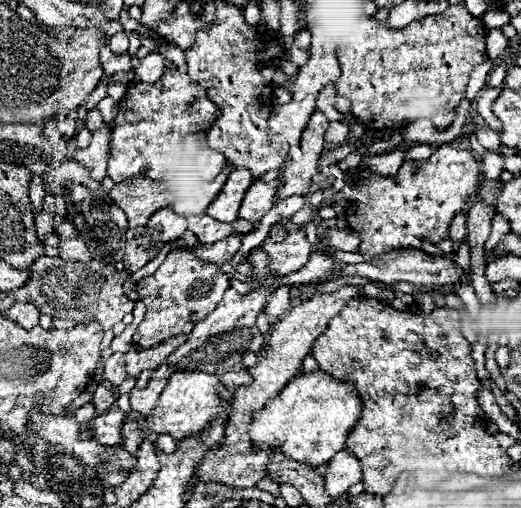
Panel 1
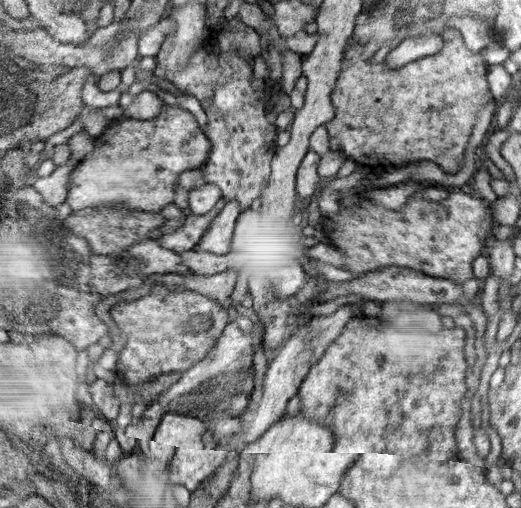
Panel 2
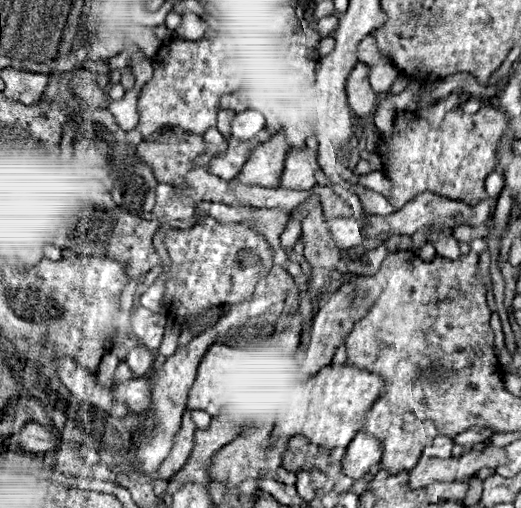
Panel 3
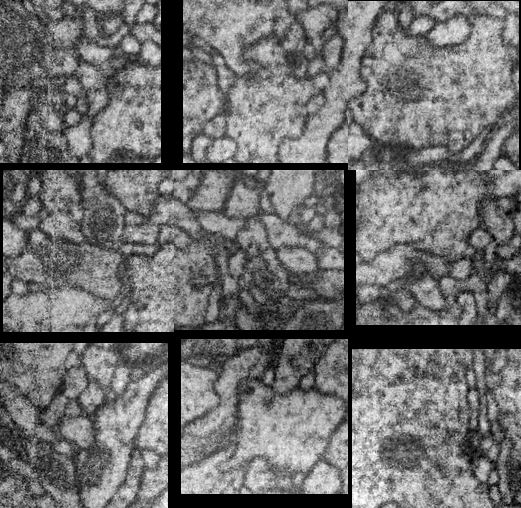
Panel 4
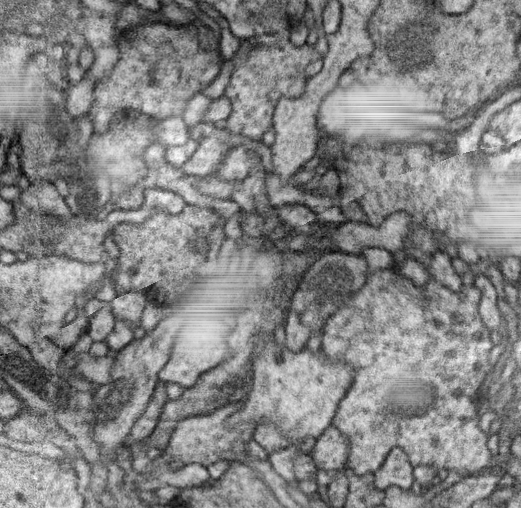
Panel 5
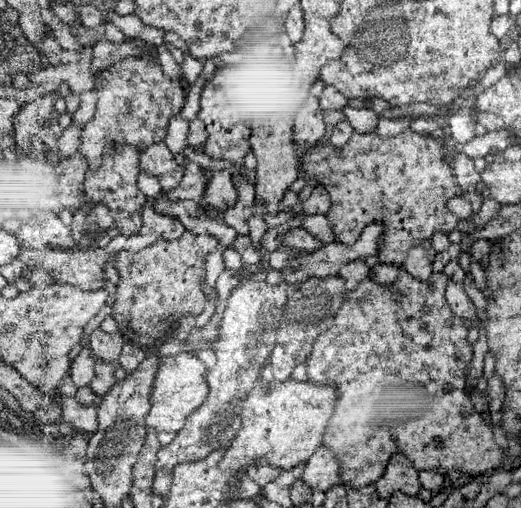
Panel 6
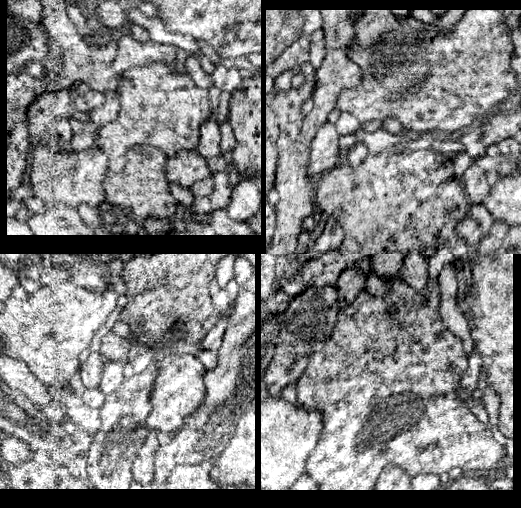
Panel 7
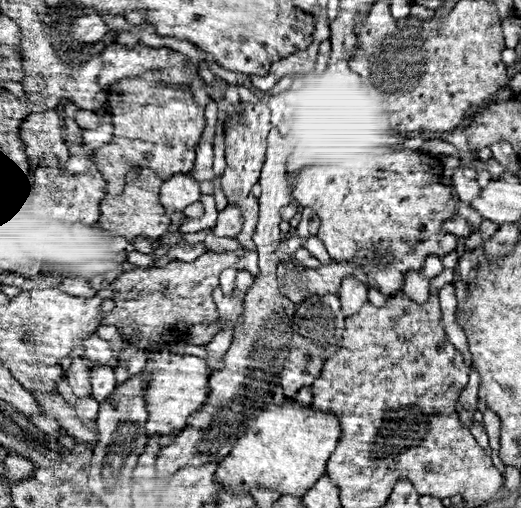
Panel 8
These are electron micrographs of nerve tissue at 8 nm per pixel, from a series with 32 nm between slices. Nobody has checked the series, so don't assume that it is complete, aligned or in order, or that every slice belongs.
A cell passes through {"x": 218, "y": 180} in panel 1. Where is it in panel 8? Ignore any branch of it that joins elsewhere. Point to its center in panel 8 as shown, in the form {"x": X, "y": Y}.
{"x": 195, "y": 211}

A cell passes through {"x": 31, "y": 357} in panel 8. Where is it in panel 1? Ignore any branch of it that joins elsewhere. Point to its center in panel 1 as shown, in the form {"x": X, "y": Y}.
{"x": 24, "y": 371}

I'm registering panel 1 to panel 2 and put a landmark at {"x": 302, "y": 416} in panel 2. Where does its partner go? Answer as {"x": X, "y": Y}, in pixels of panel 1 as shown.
{"x": 321, "y": 377}

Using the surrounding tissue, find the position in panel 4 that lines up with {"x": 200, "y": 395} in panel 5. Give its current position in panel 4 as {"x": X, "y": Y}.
{"x": 190, "y": 445}

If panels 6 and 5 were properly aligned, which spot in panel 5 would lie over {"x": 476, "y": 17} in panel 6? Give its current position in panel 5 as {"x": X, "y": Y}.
{"x": 505, "y": 37}

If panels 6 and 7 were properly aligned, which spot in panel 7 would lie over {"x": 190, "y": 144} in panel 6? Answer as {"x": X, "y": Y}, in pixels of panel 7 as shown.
{"x": 221, "y": 151}

